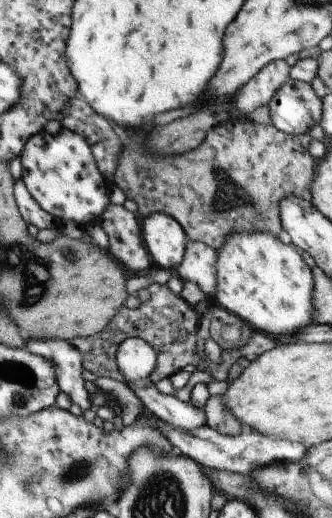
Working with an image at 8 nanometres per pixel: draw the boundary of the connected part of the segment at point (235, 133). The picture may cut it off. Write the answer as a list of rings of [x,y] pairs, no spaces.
[[[227,120],[226,124],[218,124],[212,127],[202,139],[198,148],[192,148],[186,156],[170,154],[164,156],[160,162],[160,156],[150,154],[146,148],[146,138],[138,130],[124,128],[128,144],[122,146],[118,154],[113,172],[113,183],[125,198],[136,204],[134,215],[140,218],[152,216],[154,212],[162,212],[175,220],[185,233],[187,241],[196,241],[206,244],[214,252],[222,246],[226,236],[234,232],[268,232],[272,236],[283,239],[282,226],[278,220],[278,208],[280,200],[286,196],[304,198],[310,202],[309,184],[316,160],[308,153],[308,149],[300,145],[300,142],[289,134],[278,130],[272,125],[259,125],[249,120]]]

